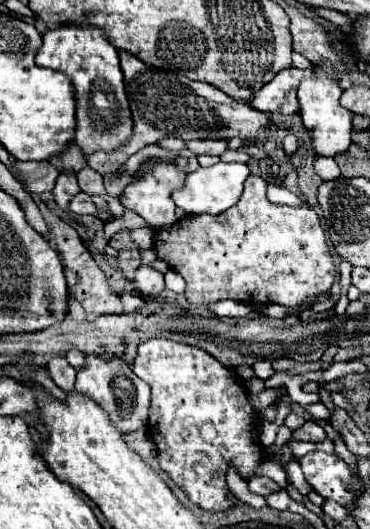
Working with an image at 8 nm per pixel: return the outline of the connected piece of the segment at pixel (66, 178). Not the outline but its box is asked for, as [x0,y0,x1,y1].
[53,173,81,211]

